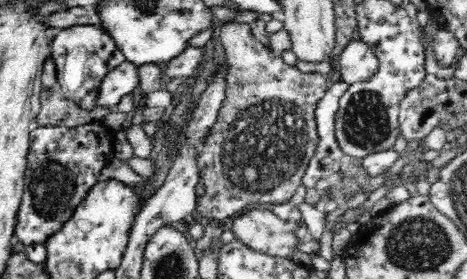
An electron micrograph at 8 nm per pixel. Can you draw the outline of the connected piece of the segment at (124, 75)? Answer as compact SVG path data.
M125 60L111 68L109 73L101 79L94 103L96 103L96 107L104 109L104 111L114 109L121 98L127 93L131 93L137 85L139 85L137 66Z

